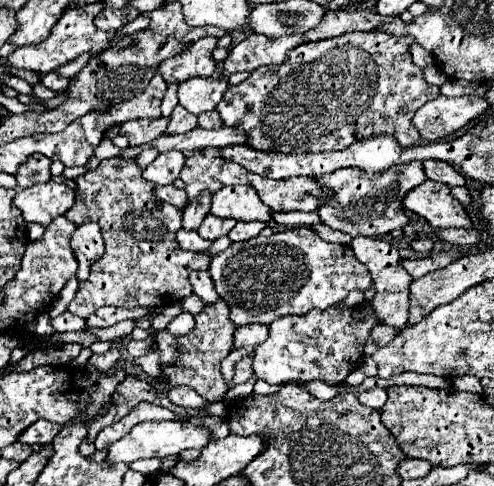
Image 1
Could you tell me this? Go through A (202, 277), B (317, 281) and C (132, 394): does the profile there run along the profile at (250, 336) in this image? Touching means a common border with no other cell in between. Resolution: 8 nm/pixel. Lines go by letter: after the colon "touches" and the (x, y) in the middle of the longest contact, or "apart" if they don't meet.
A: apart
B: touches (253, 323)
C: apart

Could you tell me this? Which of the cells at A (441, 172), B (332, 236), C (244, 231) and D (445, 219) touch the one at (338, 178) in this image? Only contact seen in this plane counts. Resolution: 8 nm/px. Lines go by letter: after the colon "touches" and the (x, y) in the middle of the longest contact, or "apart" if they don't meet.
A: touches (423, 169)
B: touches (338, 230)
C: apart
D: touches (408, 191)

